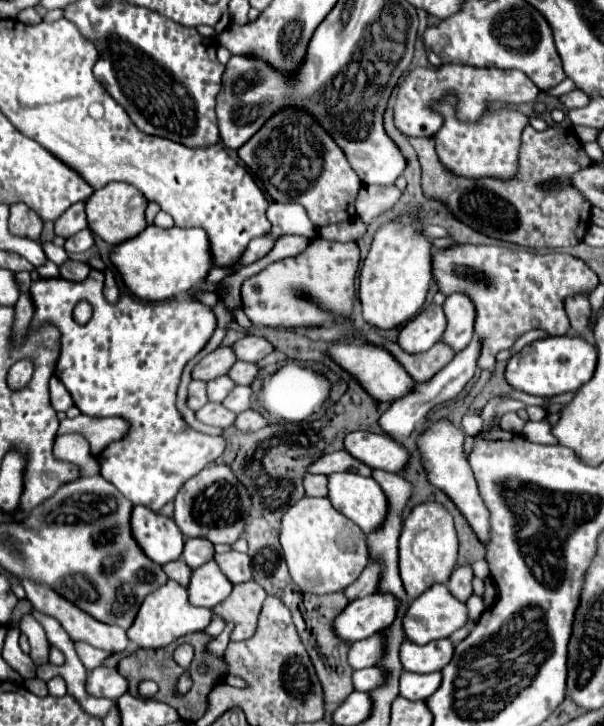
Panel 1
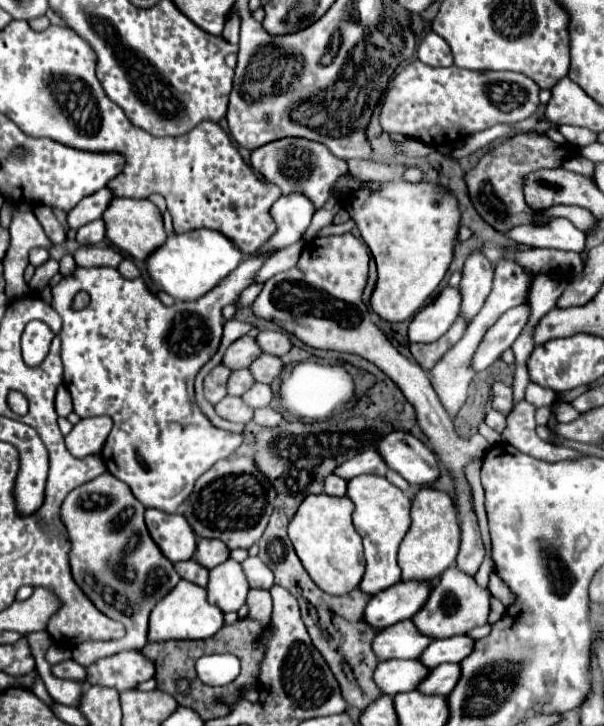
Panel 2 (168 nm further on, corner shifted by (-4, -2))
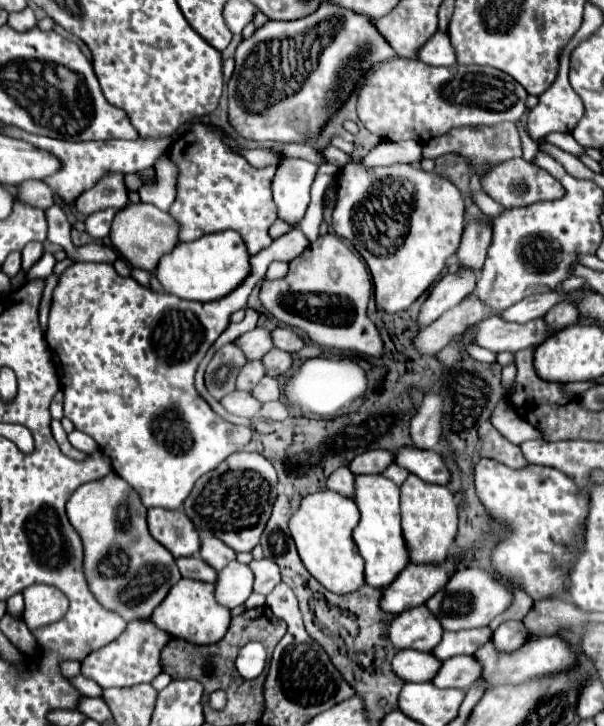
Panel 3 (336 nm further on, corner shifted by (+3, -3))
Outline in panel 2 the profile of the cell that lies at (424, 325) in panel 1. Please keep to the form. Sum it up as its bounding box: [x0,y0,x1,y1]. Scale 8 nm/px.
[410,287,462,343]

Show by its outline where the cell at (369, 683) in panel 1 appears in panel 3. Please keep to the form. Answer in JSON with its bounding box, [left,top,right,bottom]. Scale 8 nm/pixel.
[391,650,441,682]

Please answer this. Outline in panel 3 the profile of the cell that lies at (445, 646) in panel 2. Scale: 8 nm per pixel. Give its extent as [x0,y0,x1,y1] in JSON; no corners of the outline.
[433,628,493,662]

